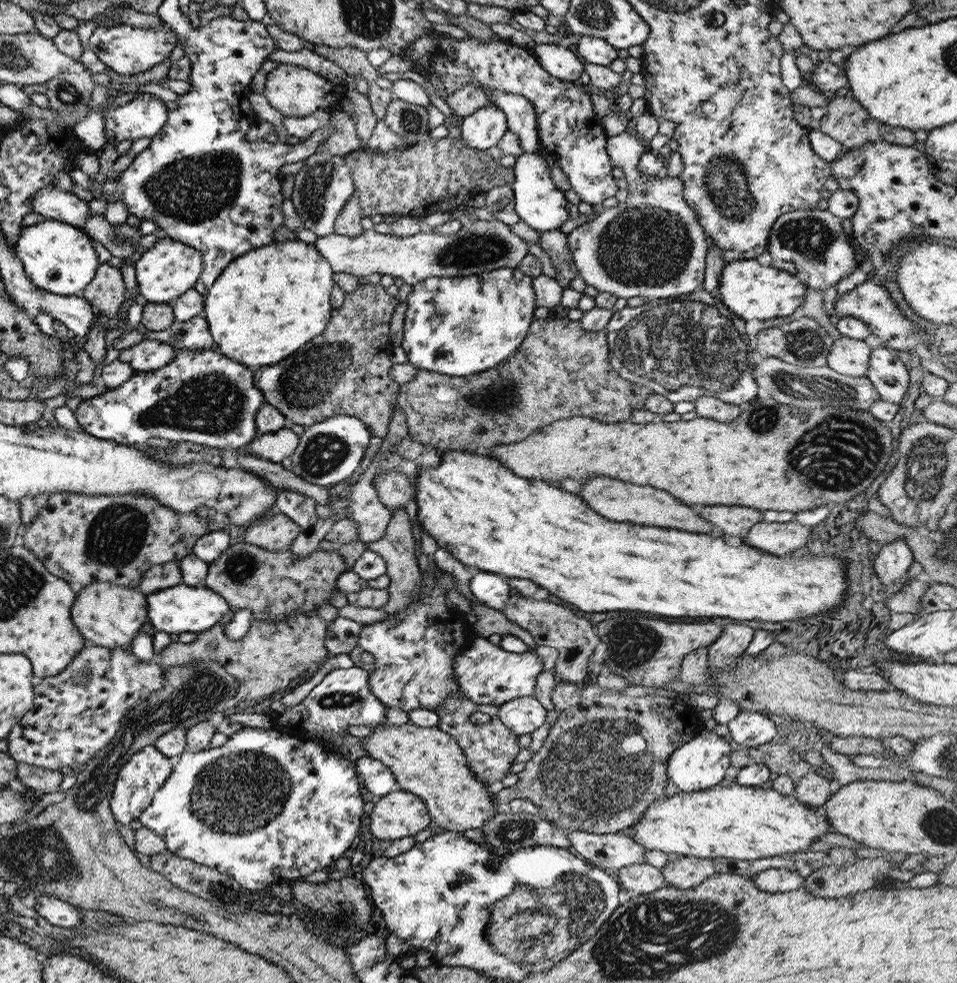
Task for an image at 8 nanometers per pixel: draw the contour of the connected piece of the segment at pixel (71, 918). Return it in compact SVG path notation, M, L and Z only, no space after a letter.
M39 895L34 900L33 910L52 926L71 928L81 925L78 910L74 906L51 895Z

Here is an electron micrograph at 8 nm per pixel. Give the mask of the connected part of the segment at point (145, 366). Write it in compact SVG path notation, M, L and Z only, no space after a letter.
M143 339L137 346L121 349L117 359L127 363L135 372L145 372L157 370L167 364L176 352L177 349L168 344Z

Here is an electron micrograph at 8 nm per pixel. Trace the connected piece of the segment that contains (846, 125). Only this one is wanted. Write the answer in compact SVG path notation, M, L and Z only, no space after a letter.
M849 95L834 97L826 104L825 110L825 114L821 117L820 121L817 122L817 129L822 134L835 140L845 150L855 150L855 148L861 148L861 146L871 144L871 142L885 142L901 147L912 147L916 145L914 131L911 129L887 126L877 122L877 120L871 120L871 118L867 116L867 111L865 111L862 106L859 106L857 101L853 100Z

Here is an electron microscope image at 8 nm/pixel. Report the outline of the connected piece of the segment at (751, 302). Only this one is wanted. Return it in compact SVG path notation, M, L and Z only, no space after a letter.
M756 259L735 260L722 267L718 279L718 298L723 308L733 312L737 318L767 320L778 316L789 316L802 304L807 287L795 276L769 266L759 265Z

